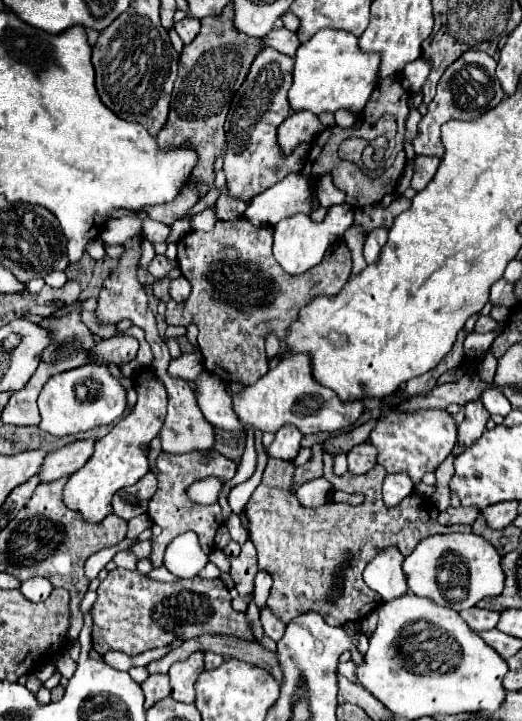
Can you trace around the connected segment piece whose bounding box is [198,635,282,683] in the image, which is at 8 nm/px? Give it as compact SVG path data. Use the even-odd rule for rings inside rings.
M200 635L198 639L204 641L206 651L216 651L226 659L236 657L236 659L254 663L266 669L278 683L282 683L282 669L280 669L276 653L264 649L260 643L238 639L238 637L222 637L222 635Z

